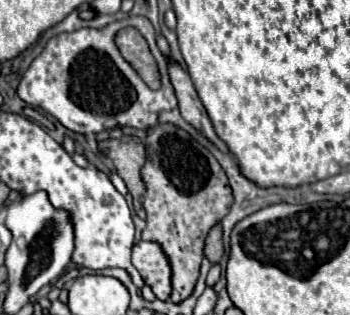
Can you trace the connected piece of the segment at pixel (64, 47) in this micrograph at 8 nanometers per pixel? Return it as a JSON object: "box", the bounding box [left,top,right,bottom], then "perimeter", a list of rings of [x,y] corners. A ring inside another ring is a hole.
{"box":[17,17,177,135],"perimeter":[[[127,17],[123,21],[107,25],[105,29],[87,27],[51,37],[41,55],[37,55],[25,71],[17,93],[27,105],[45,109],[67,129],[83,135],[101,133],[115,127],[151,129],[153,125],[157,125],[161,111],[177,107],[175,89],[167,75],[167,61],[155,43],[155,31],[147,17]],[[128,26],[136,27],[147,41],[153,57],[157,59],[161,71],[161,87],[157,91],[149,89],[143,83],[143,79],[121,57],[115,45],[115,33]]]}

